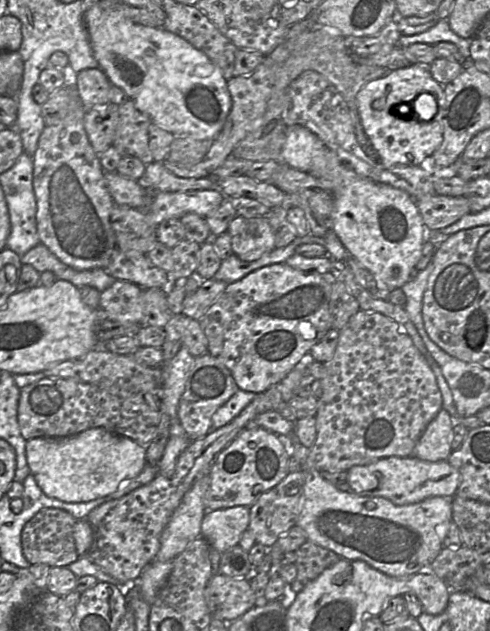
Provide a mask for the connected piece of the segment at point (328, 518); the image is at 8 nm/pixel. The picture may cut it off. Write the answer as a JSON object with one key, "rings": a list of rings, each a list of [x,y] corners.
{"rings":[[[278,435],[289,457],[294,457],[304,474],[304,487],[296,525],[306,534],[307,540],[335,552],[340,558],[362,560],[371,567],[391,577],[407,577],[429,571],[437,555],[444,548],[443,540],[452,522],[452,502],[450,498],[430,497],[423,501],[396,505],[383,497],[361,496],[352,491],[345,492],[325,480],[315,468],[308,466],[308,451],[290,435]]]}

